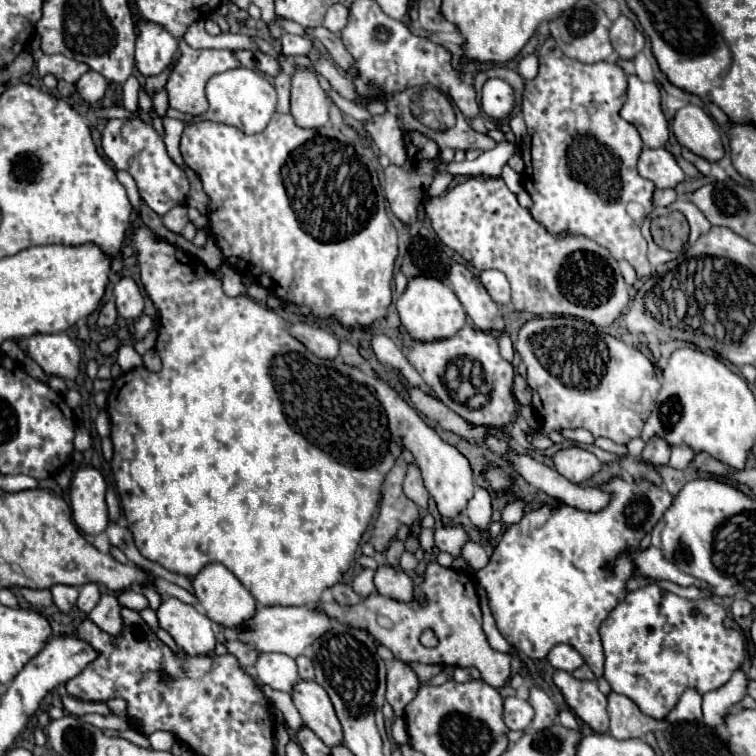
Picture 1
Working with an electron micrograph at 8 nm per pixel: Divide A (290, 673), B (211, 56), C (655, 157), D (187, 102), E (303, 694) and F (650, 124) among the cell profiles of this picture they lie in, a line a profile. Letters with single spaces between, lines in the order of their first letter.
A
B D
C
E
F

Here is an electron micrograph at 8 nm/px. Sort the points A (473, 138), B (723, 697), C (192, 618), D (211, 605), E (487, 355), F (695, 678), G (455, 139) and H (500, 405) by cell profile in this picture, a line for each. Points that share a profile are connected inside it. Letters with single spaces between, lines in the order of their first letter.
A G
B
C
D
E H
F

